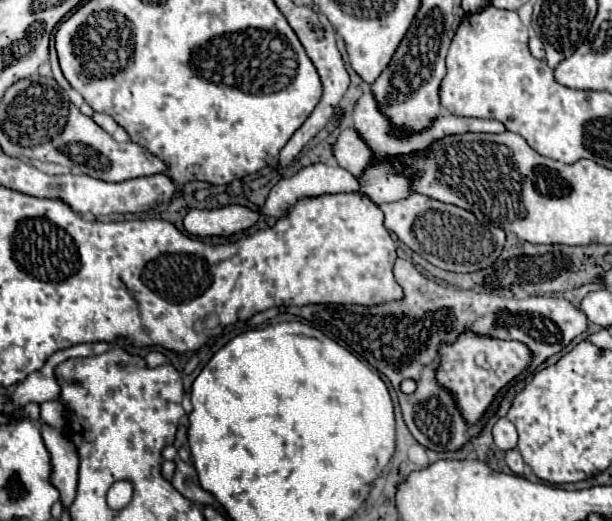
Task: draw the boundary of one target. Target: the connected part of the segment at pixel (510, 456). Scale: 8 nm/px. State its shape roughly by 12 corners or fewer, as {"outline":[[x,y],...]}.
{"outline":[[518,449],[506,451],[512,473],[522,475],[526,463]]}

